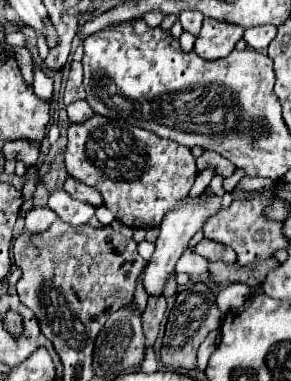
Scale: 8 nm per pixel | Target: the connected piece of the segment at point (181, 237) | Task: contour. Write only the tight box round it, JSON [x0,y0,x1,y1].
[144,191,222,295]

